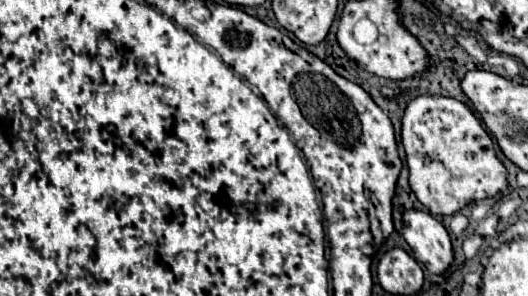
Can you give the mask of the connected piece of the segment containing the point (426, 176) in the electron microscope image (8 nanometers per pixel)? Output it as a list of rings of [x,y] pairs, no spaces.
[[[419,96],[403,116],[401,140],[409,166],[409,184],[417,200],[437,216],[451,216],[467,204],[493,198],[507,188],[507,168],[497,158],[493,140],[477,114],[447,96]]]

